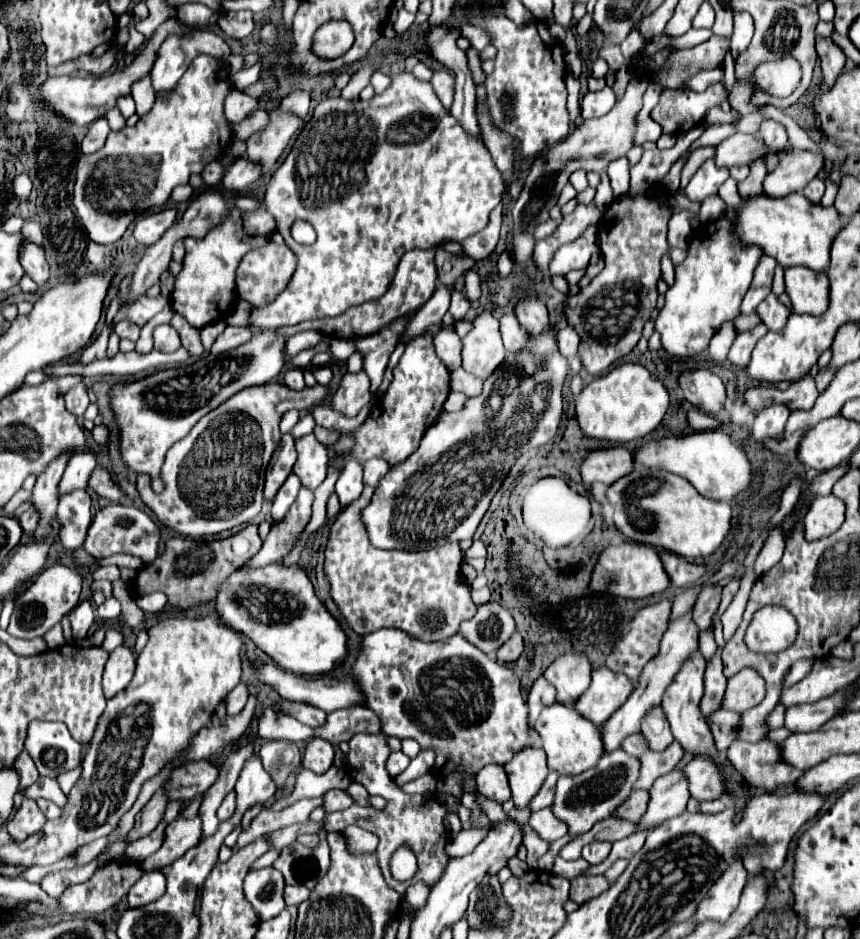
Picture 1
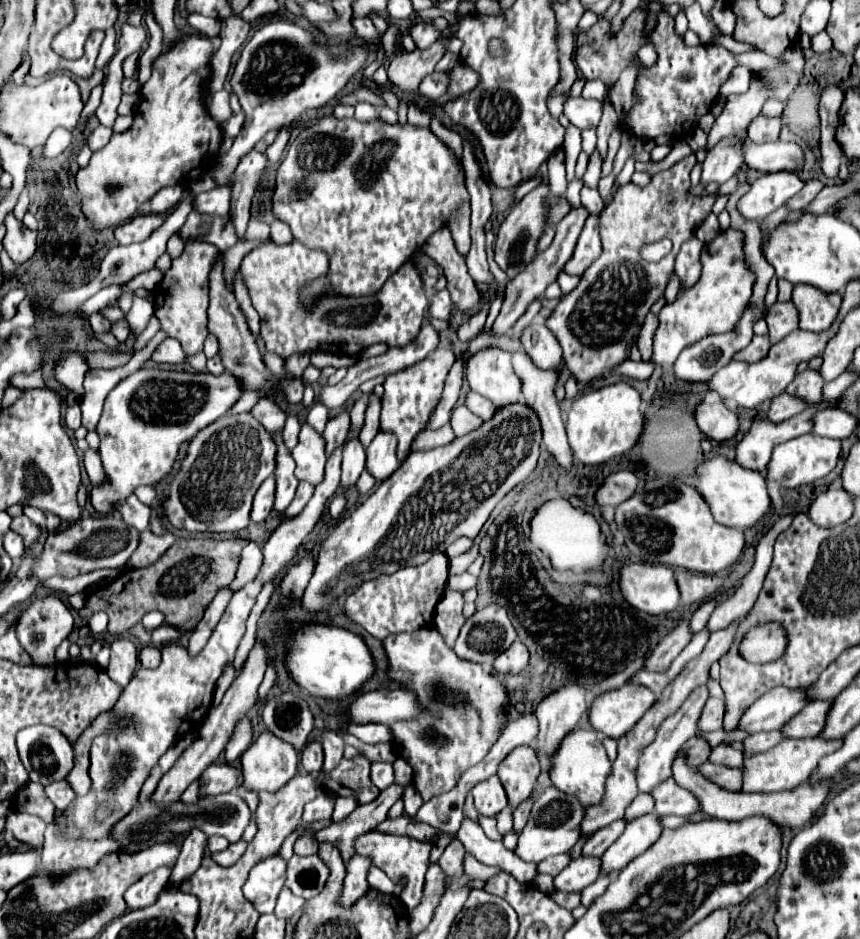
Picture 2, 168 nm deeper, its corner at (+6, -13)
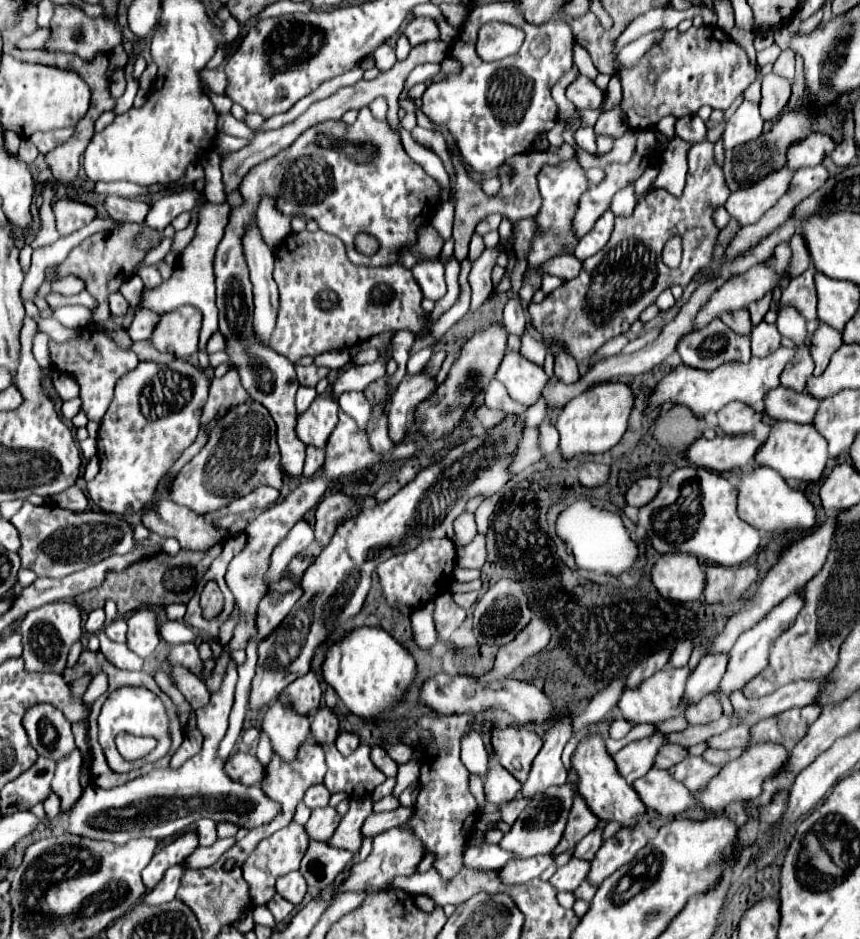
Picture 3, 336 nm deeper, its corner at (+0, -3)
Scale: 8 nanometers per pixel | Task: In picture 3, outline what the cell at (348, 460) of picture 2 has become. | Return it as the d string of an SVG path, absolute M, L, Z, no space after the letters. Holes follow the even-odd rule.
M344 391L338 397L338 403L340 403L340 409L358 423L360 429L366 429L366 423L372 413L372 405L368 403L362 391Z

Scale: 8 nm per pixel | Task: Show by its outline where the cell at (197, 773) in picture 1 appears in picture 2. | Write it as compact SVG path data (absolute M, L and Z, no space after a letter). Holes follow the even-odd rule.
M210 765L202 775L200 775L200 797L206 795L220 795L228 793L242 783L242 773L236 767L230 765Z

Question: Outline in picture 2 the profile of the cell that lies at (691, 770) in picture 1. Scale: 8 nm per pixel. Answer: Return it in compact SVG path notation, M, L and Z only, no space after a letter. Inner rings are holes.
M666 779L662 781L658 787L654 787L652 797L656 799L656 813L658 815L694 815L696 811L700 811L698 807L698 799L694 799L694 795L690 795L690 791L678 787L678 783L674 783L674 779Z

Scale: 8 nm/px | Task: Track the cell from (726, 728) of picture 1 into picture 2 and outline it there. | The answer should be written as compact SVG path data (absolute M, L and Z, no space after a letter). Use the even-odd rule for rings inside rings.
M694 737L694 739L688 739L688 741L682 745L682 751L688 755L688 763L690 763L692 767L698 767L698 765L702 765L702 763L708 761L712 747L710 747L710 743L708 743L706 739Z

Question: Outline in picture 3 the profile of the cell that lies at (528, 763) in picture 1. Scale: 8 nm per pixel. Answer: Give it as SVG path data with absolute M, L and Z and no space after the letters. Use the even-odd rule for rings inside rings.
M494 725L492 727L492 747L494 747L494 753L498 757L498 761L520 781L524 783L528 779L528 773L530 773L530 765L534 761L534 757L538 755L538 751L542 749L542 737L536 733L536 731L528 731L526 727L518 729L518 727L500 727L500 725Z

